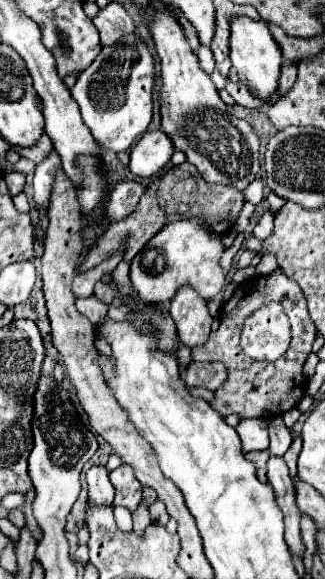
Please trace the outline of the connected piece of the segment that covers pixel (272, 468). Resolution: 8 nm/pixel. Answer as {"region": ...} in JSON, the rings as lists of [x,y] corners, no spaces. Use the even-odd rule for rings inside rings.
{"region":[[[271,457],[267,463],[267,479],[275,489],[277,503],[285,515],[285,539],[293,557],[301,557],[305,545],[301,541],[301,513],[295,505],[295,489],[283,457]]]}

